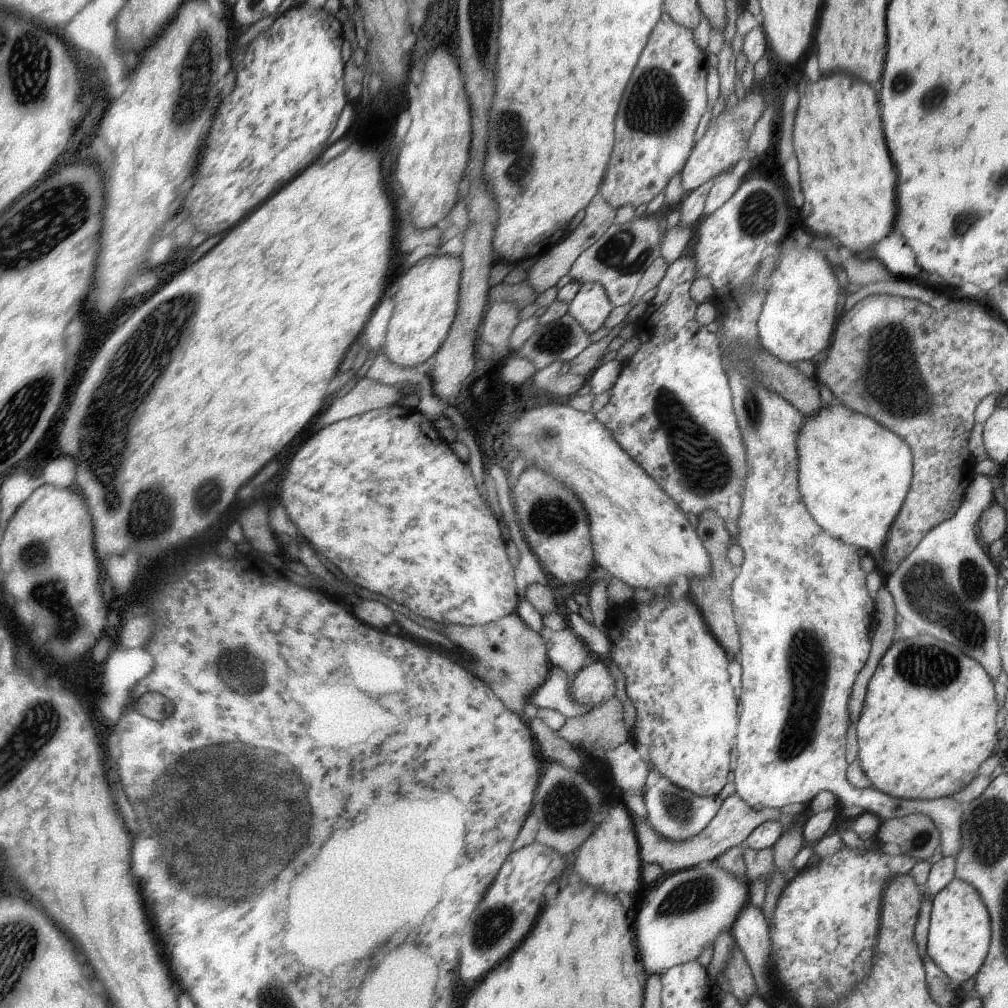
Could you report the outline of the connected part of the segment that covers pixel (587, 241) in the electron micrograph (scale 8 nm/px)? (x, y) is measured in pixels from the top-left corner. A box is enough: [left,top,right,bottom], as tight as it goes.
[526,192,617,294]

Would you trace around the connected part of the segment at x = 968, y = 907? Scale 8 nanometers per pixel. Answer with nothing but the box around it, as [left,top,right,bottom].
[927,878,991,982]

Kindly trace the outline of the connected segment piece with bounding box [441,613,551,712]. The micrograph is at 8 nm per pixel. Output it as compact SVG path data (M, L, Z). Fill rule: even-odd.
M518 613L483 625L446 626L442 632L456 647L454 650L444 647L441 652L448 652L452 660L470 666L468 670L480 676L480 680L488 680L488 684L496 688L496 692L502 692L500 696L504 704L512 708L512 712L522 712L522 706L527 706L532 692L536 692L548 678L551 664L548 660L546 640L532 630Z

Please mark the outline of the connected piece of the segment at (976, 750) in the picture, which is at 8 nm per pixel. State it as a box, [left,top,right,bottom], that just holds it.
[856,633,998,800]

